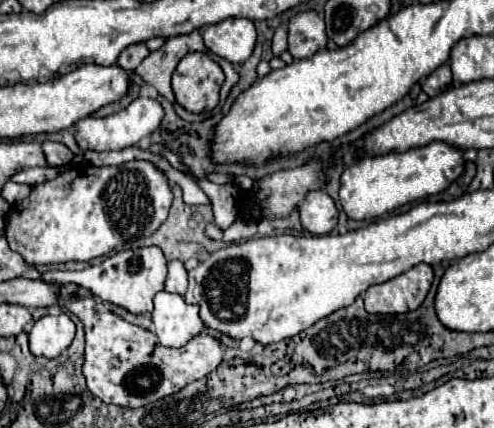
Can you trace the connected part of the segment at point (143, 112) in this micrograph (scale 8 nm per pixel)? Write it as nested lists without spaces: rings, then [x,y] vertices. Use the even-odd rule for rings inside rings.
[[[136,97],[126,109],[122,109],[122,111],[110,115],[110,117],[102,117],[102,119],[86,117],[86,119],[80,119],[76,123],[76,127],[78,127],[76,141],[78,141],[78,147],[82,151],[86,151],[86,149],[94,149],[94,151],[120,151],[120,149],[132,147],[140,139],[152,135],[158,129],[162,117],[164,117],[162,105],[156,99]]]

